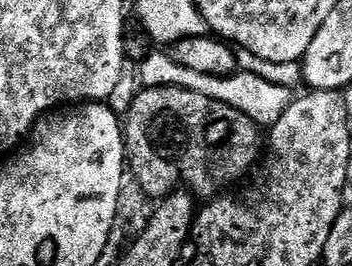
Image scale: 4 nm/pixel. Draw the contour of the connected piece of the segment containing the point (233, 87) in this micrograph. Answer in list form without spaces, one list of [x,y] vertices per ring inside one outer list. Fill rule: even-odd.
[[[165,51],[163,53],[153,53],[147,56],[141,65],[140,84],[144,88],[153,86],[181,86],[182,89],[197,91],[206,98],[217,99],[227,106],[233,106],[235,110],[249,115],[256,125],[269,129],[281,119],[291,106],[293,100],[292,90],[279,87],[277,84],[269,83],[260,76],[242,71],[232,74],[230,77],[217,77],[211,75],[202,75],[197,71],[190,71],[187,67],[181,67],[175,61],[172,54]],[[167,53],[167,54],[165,54]]]

